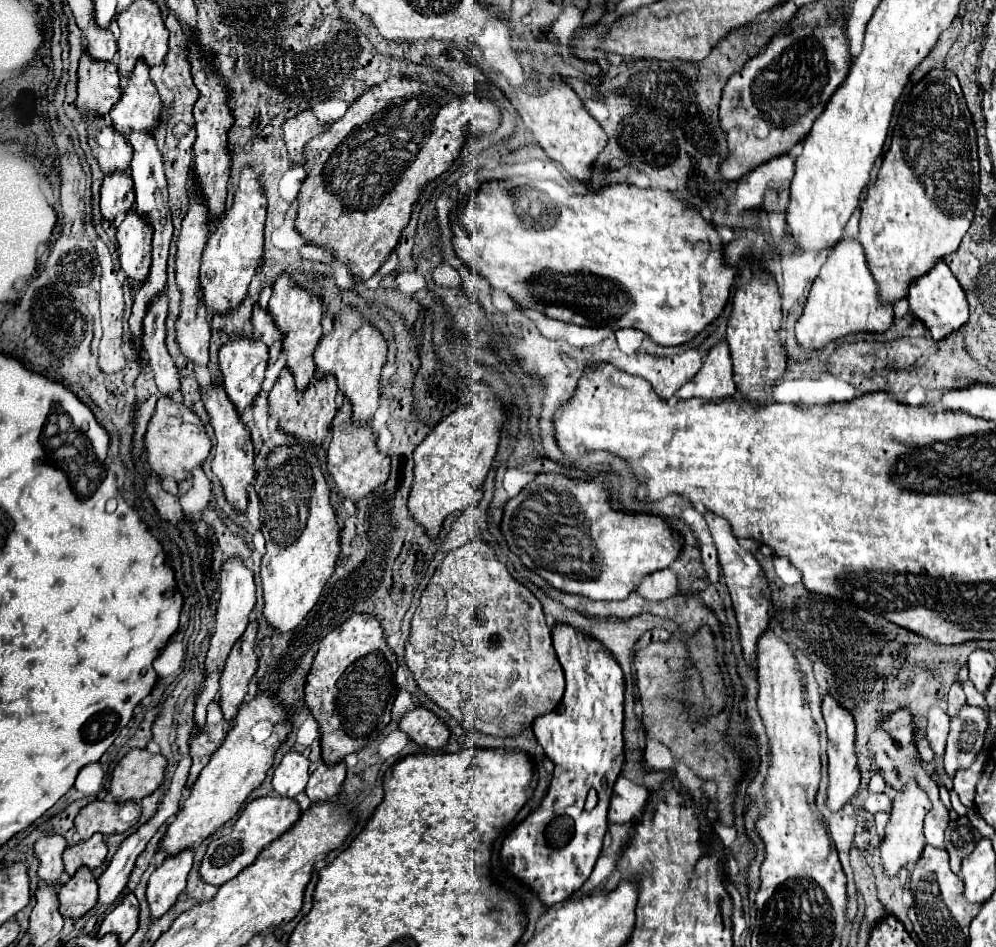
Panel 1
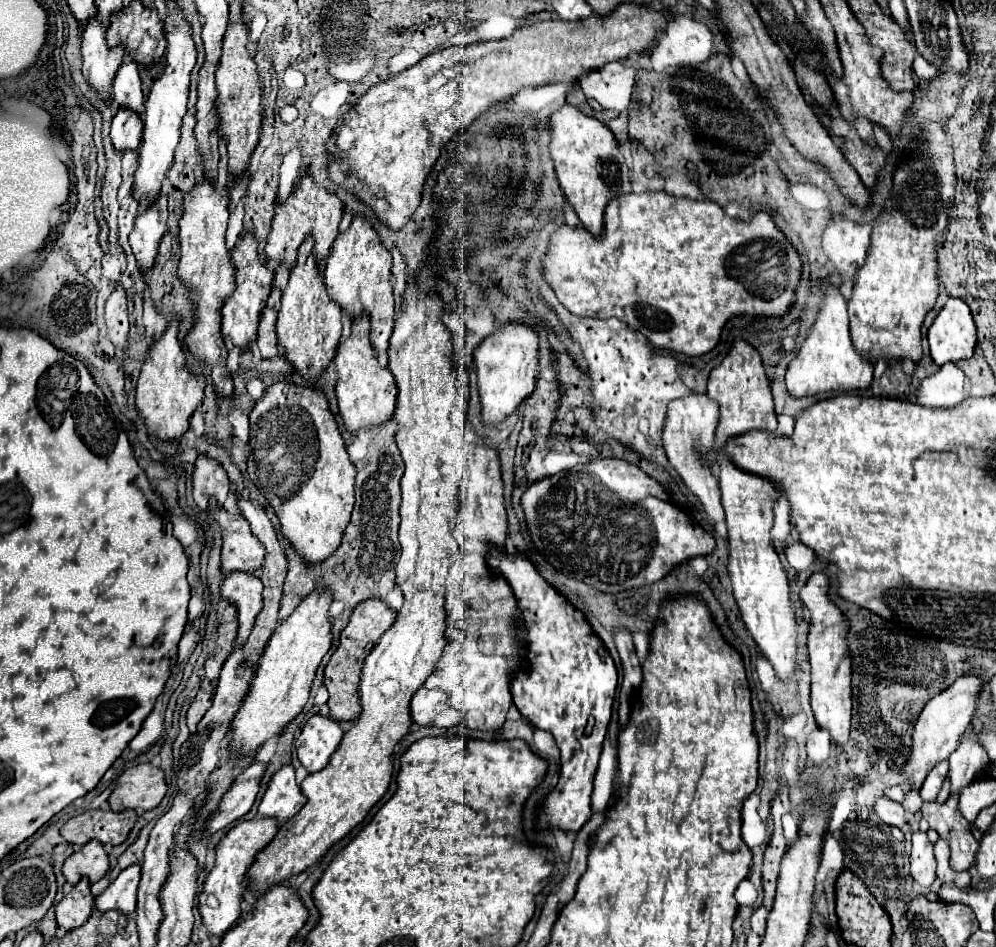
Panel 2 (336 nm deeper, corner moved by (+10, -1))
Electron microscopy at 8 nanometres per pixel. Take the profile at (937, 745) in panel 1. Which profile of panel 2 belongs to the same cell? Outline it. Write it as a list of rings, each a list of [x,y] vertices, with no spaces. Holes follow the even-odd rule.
[[[939,762],[939,764],[927,774],[927,778],[925,778],[925,782],[923,782],[921,790],[919,790],[919,796],[921,796],[923,800],[935,800],[937,794],[939,794],[939,790],[941,790],[941,784],[943,784],[947,772],[949,772],[949,764],[947,764],[947,762]]]

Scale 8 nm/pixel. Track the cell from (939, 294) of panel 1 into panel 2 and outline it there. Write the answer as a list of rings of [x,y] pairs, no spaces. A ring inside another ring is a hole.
[[[949,298],[933,320],[927,338],[937,366],[971,358],[977,336],[969,306],[961,298]]]

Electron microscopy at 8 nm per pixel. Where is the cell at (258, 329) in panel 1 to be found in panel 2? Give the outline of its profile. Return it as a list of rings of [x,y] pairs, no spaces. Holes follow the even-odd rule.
[[[273,288],[271,296],[265,304],[265,314],[261,318],[261,334],[257,338],[257,346],[261,350],[263,358],[273,358],[277,356],[277,336],[275,336],[275,322],[277,322],[277,312],[281,306],[281,290]]]

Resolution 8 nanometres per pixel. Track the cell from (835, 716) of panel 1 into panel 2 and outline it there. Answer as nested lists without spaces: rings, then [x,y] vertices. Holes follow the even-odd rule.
[[[815,572],[801,590],[801,600],[811,616],[807,638],[811,664],[811,708],[817,726],[827,730],[835,744],[845,744],[851,730],[851,662],[845,646],[845,616],[827,598],[827,586],[829,578],[821,572]]]

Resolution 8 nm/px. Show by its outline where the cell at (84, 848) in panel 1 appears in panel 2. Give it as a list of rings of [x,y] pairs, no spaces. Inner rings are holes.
[[[89,840],[81,850],[73,852],[63,864],[63,876],[69,884],[77,884],[81,876],[97,882],[109,870],[109,858],[97,840]]]

